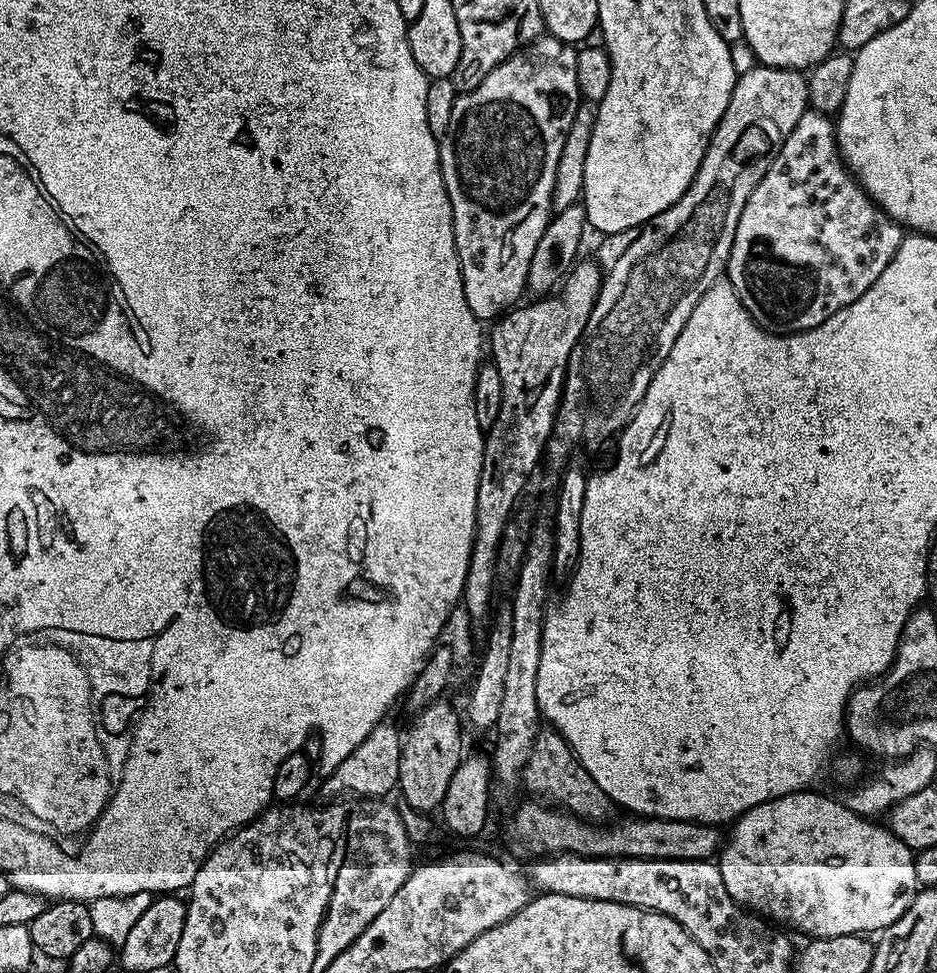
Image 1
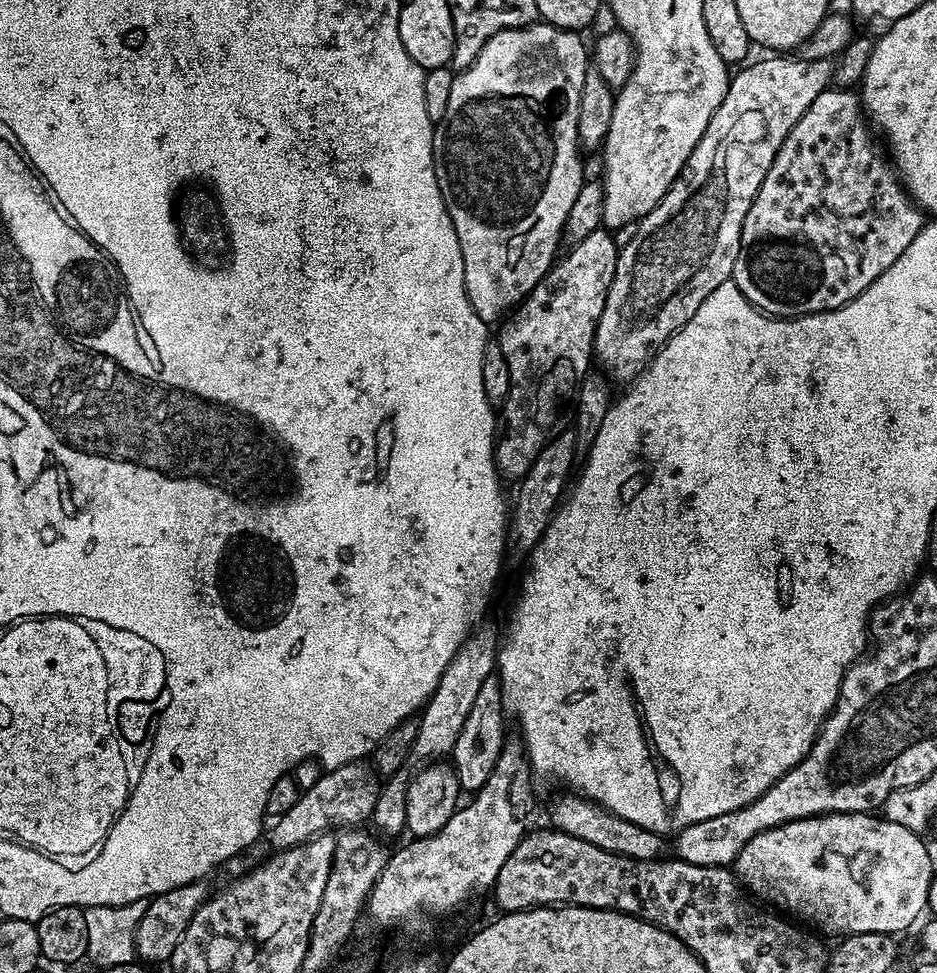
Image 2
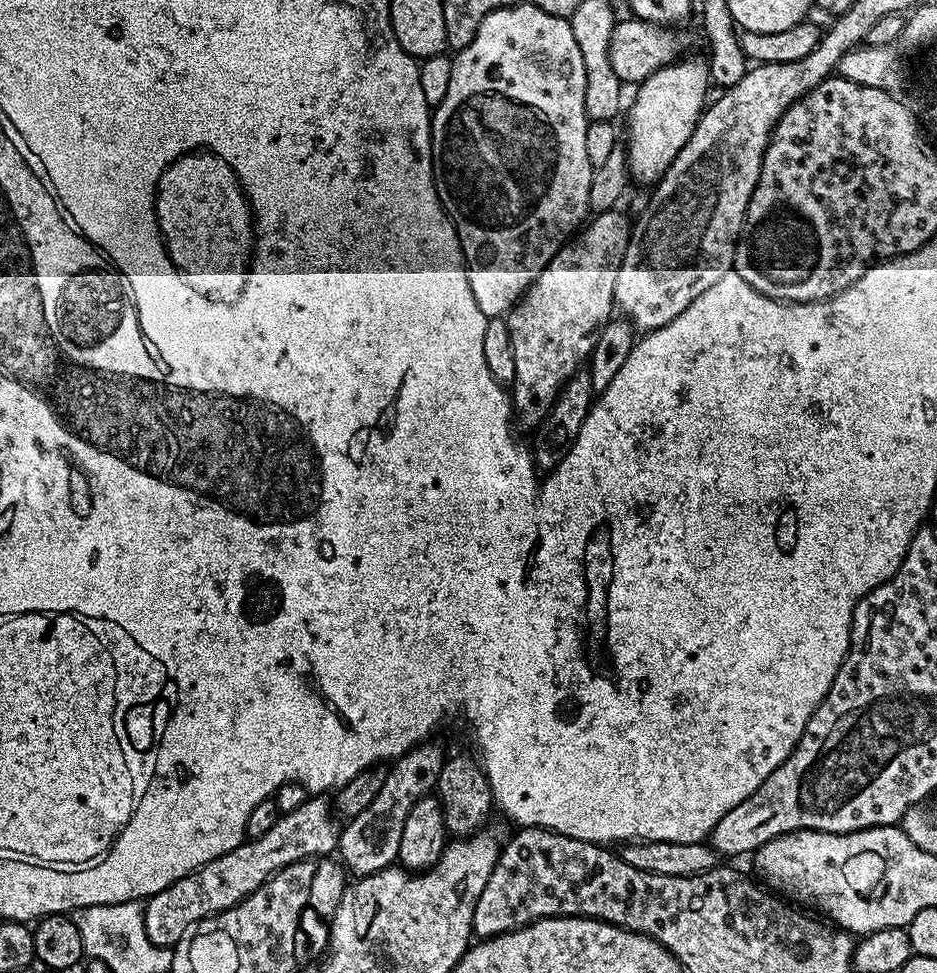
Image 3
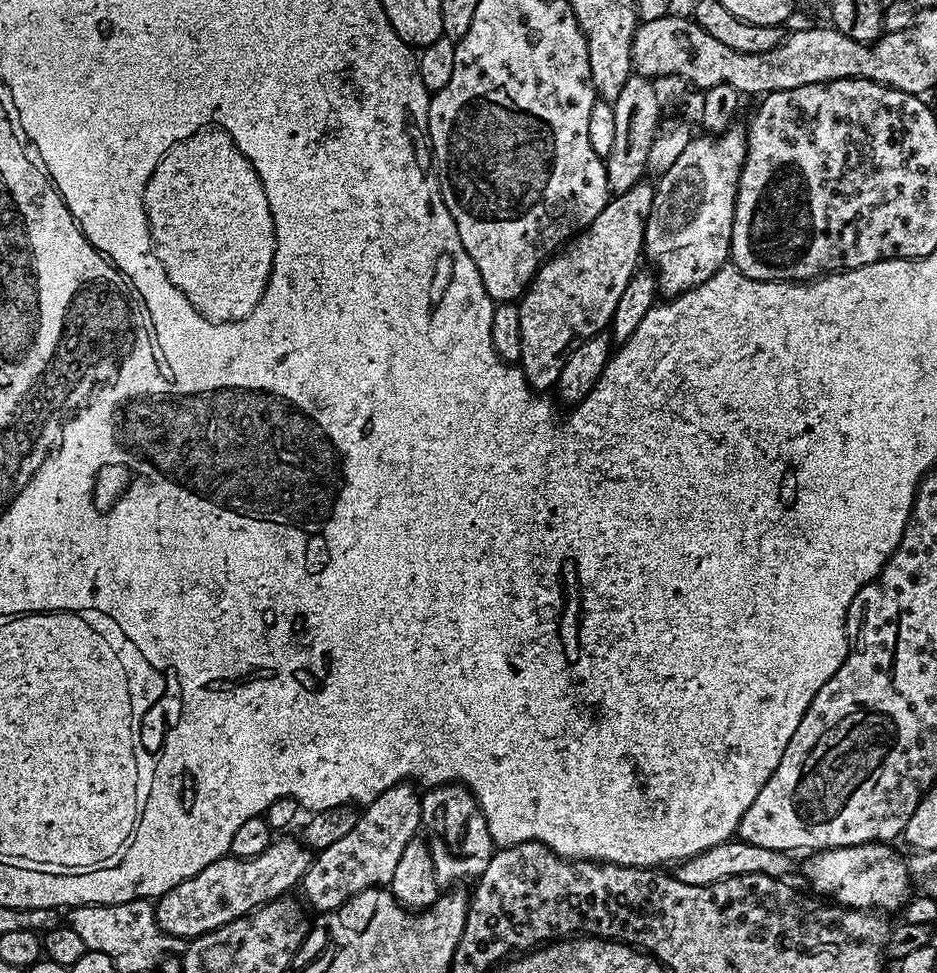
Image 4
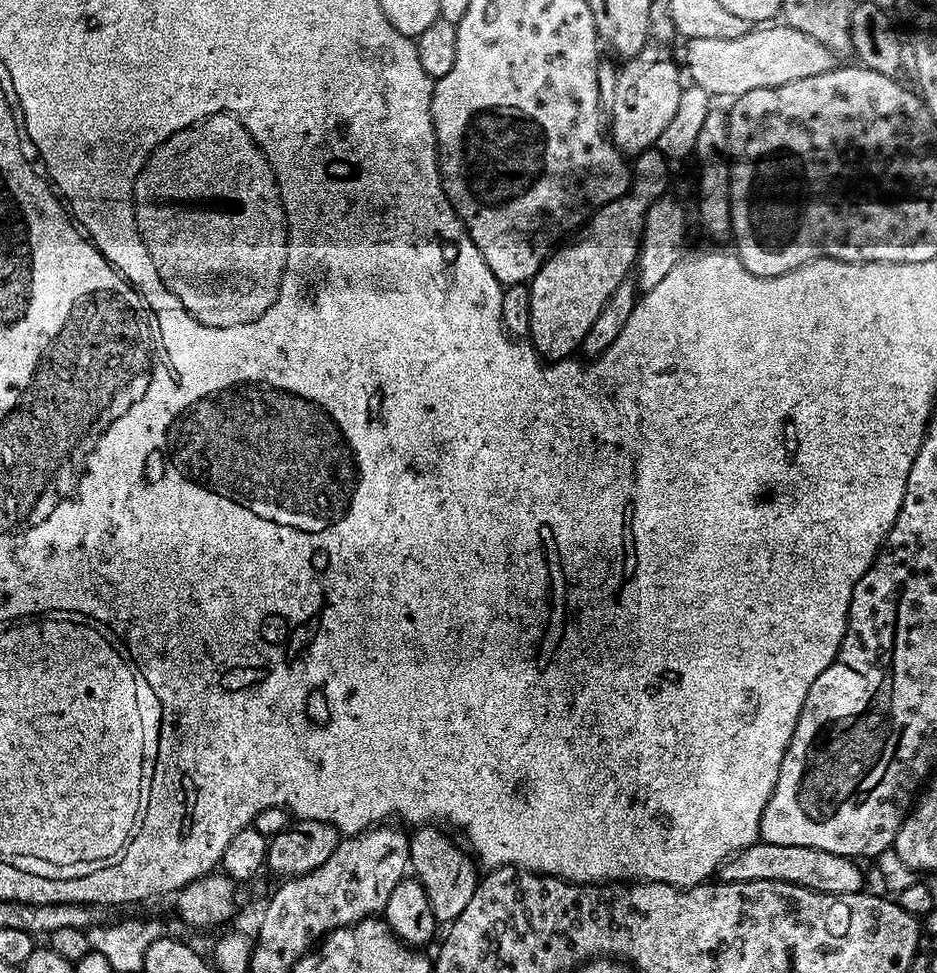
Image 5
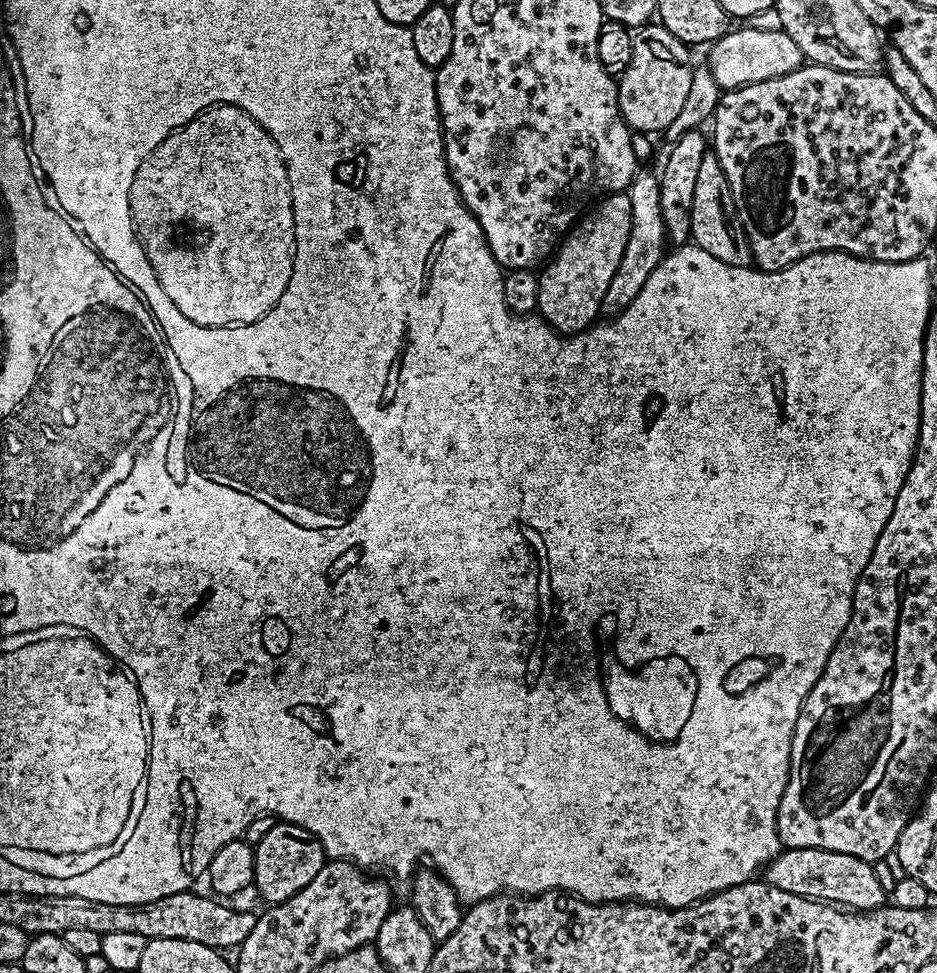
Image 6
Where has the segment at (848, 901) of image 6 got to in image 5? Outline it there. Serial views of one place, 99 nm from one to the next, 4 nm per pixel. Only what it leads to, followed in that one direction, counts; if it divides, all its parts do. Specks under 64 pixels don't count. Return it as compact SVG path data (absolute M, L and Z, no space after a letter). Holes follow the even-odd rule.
M757 842L736 852L718 869L718 876L725 884L734 882L786 882L809 888L815 892L850 894L865 887L864 876L855 859L850 856L830 854L810 846L778 846Z

